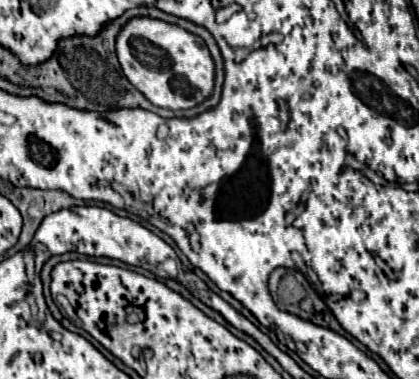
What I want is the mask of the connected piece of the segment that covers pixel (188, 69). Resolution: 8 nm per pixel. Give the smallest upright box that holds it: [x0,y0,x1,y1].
[117,17,215,109]

